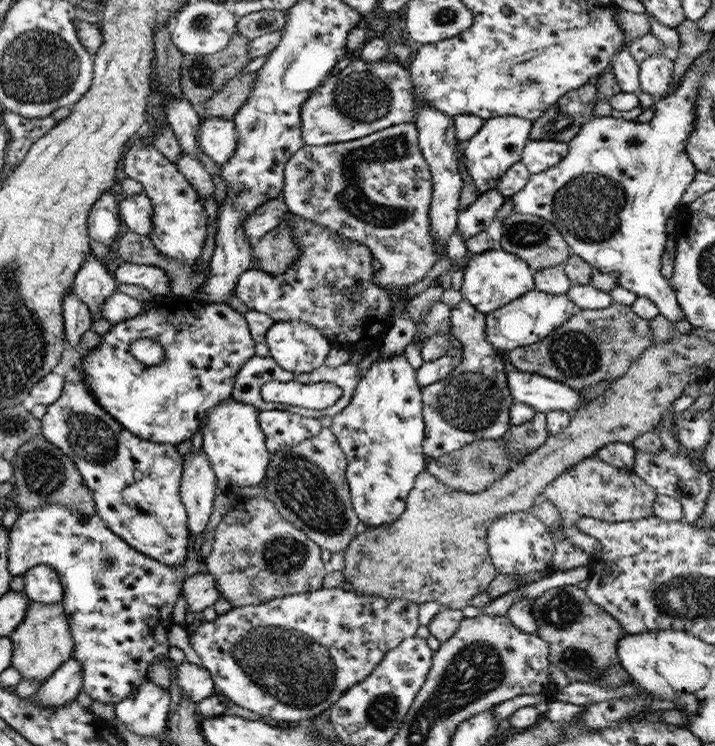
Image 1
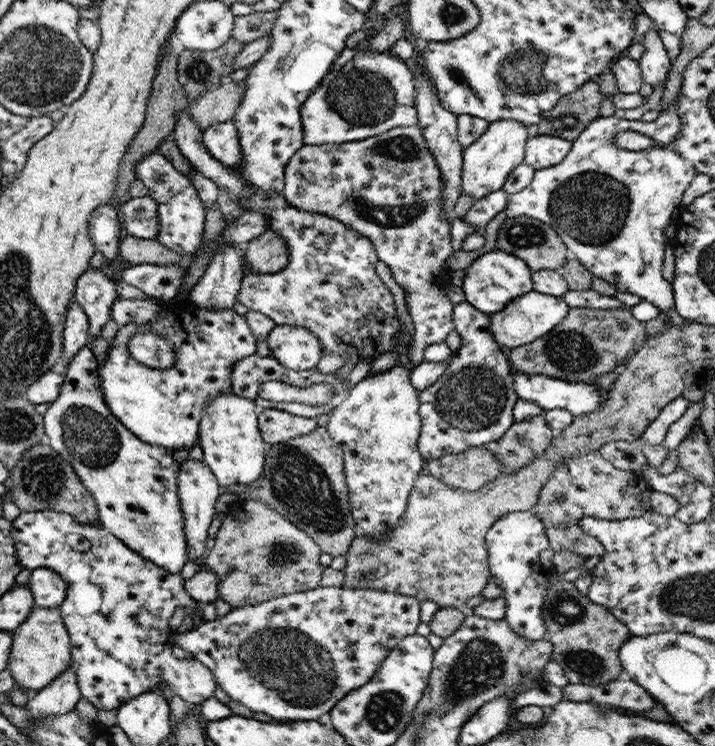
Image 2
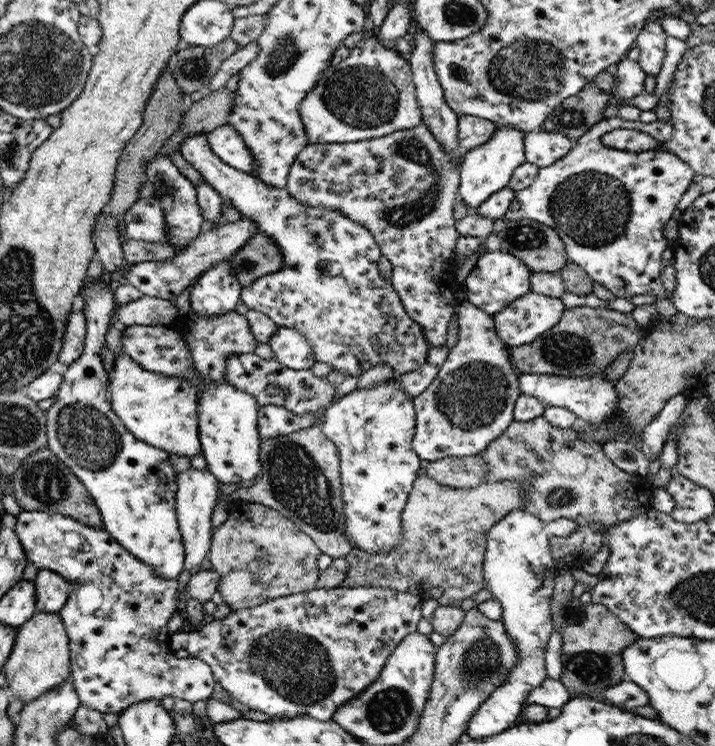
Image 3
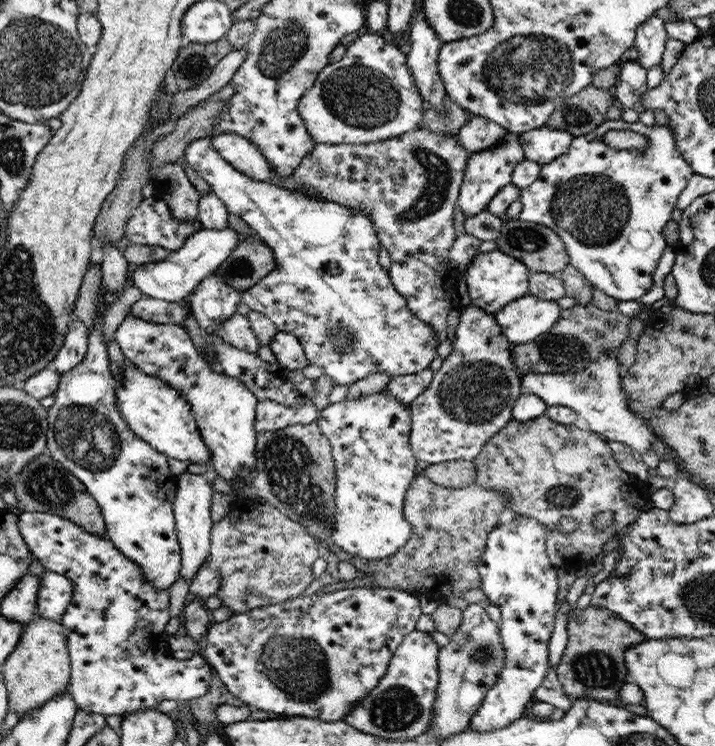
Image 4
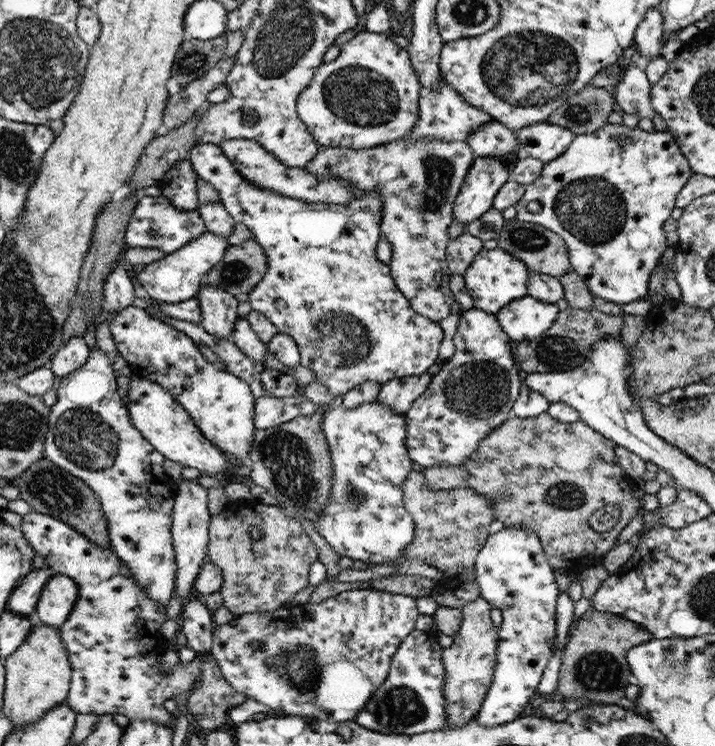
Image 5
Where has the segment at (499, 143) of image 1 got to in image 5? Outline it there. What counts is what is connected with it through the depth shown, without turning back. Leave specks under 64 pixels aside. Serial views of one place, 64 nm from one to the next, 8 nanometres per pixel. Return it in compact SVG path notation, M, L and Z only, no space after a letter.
M475 157L472 168L466 174L458 197L453 204L453 218L457 218L462 224L466 224L465 228L467 228L469 222L480 218L481 214L490 210L493 207L496 194L508 180L511 180L510 170L511 167L506 166L504 160Z

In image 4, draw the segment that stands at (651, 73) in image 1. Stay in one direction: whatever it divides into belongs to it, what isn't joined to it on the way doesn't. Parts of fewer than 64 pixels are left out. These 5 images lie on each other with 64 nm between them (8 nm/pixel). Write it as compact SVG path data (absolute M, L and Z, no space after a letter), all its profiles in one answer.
M656 14L641 24L635 32L635 44L638 49L639 57L637 61L645 68L654 68L657 64L661 64L662 53L664 52L664 44L669 36L665 31L665 22L656 17Z

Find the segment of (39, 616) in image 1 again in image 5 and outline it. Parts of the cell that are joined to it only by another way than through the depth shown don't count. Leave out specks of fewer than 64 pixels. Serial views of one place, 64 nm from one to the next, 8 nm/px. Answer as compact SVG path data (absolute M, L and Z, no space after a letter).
M37 622L30 636L15 653L5 659L5 702L2 715L8 717L13 730L27 727L45 716L47 710L66 701L70 688L70 662L59 628Z

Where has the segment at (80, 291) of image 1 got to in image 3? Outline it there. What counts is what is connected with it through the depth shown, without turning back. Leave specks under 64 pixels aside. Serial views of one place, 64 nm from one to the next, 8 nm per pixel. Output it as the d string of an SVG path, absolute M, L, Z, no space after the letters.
M96 279L81 286L79 298L83 301L83 313L87 326L85 347L82 354L62 371L64 380L61 382L61 388L55 397L54 404L45 412L48 416L47 447L85 483L101 511L103 527L115 538L115 541L118 541L130 554L151 566L161 577L178 579L182 568L185 567L185 545L179 529L177 506L172 508L172 498L174 498L174 504L177 504L176 472L170 464L168 451L158 450L155 446L150 446L150 443L138 439L121 421L121 417L114 412L112 396L109 394L110 380L100 358L100 350L106 344L104 339L106 330L113 316L114 292L110 283Z

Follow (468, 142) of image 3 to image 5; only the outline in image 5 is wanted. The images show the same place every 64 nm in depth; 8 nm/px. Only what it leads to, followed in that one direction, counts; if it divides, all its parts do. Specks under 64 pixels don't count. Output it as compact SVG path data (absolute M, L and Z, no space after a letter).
M495 121L468 136L466 143L474 151L475 157L504 160L504 164L509 167L522 156L515 132Z

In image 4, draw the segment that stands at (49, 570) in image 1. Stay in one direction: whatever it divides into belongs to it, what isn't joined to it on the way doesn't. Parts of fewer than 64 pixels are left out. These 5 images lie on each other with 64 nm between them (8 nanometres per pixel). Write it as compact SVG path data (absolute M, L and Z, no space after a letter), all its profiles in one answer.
M43 572L36 615L46 620L61 621L73 601L74 587L66 575Z

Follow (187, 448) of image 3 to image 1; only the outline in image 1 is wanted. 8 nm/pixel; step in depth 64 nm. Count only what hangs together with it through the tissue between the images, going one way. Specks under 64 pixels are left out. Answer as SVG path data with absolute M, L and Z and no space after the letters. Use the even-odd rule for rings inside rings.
M171 295L148 302L141 315L113 323L112 329L101 336L99 345L83 354L81 373L85 374L85 384L94 399L98 399L98 405L121 422L126 430L150 442L178 446L184 440L192 439L210 409L232 398L241 366L255 355L256 343L244 314L226 303L207 303L195 297ZM139 338L149 338L161 344L165 361L150 366L136 358L132 344Z

